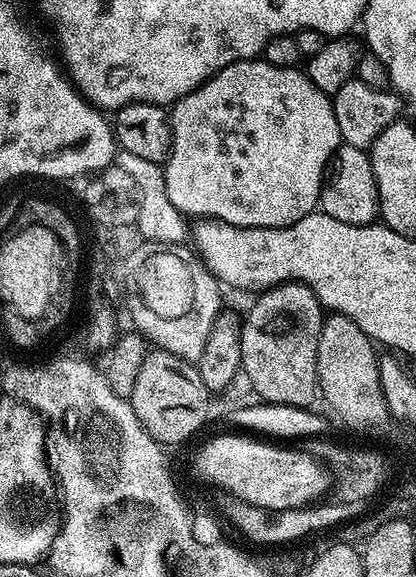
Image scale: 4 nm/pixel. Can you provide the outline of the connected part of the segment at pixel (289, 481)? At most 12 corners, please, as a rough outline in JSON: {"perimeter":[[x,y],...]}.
{"perimeter":[[240,432],[201,448],[205,483],[266,509],[319,503],[319,457]]}

